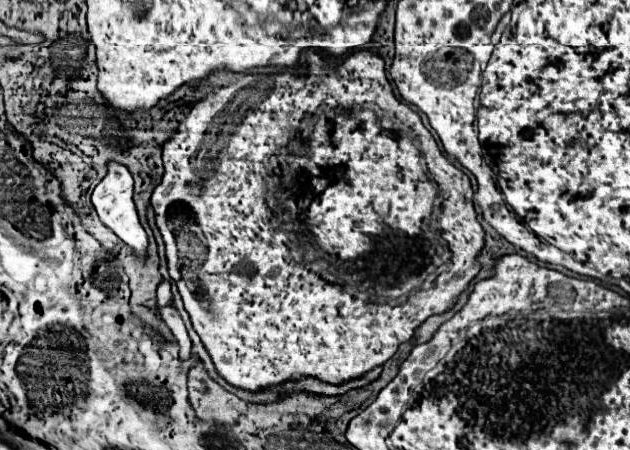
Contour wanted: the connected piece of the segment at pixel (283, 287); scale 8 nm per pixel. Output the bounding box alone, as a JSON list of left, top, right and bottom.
[150,50,484,390]

